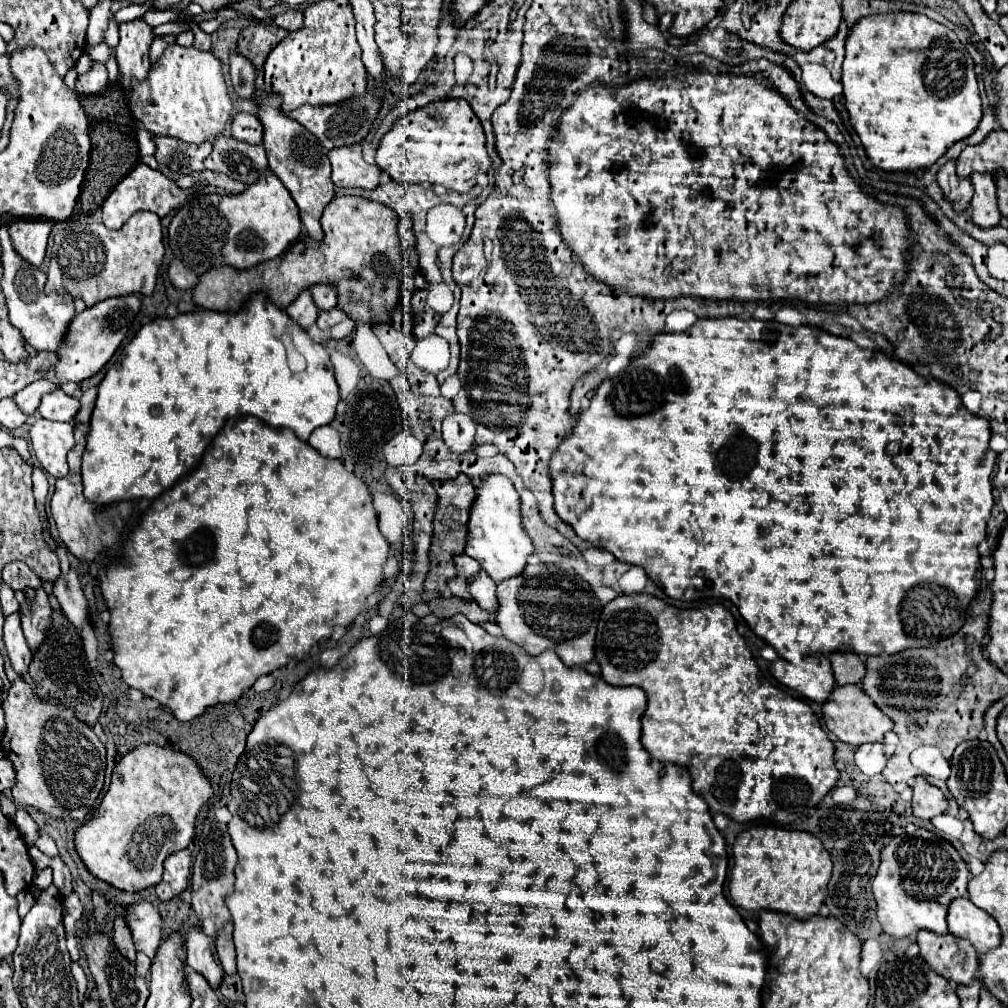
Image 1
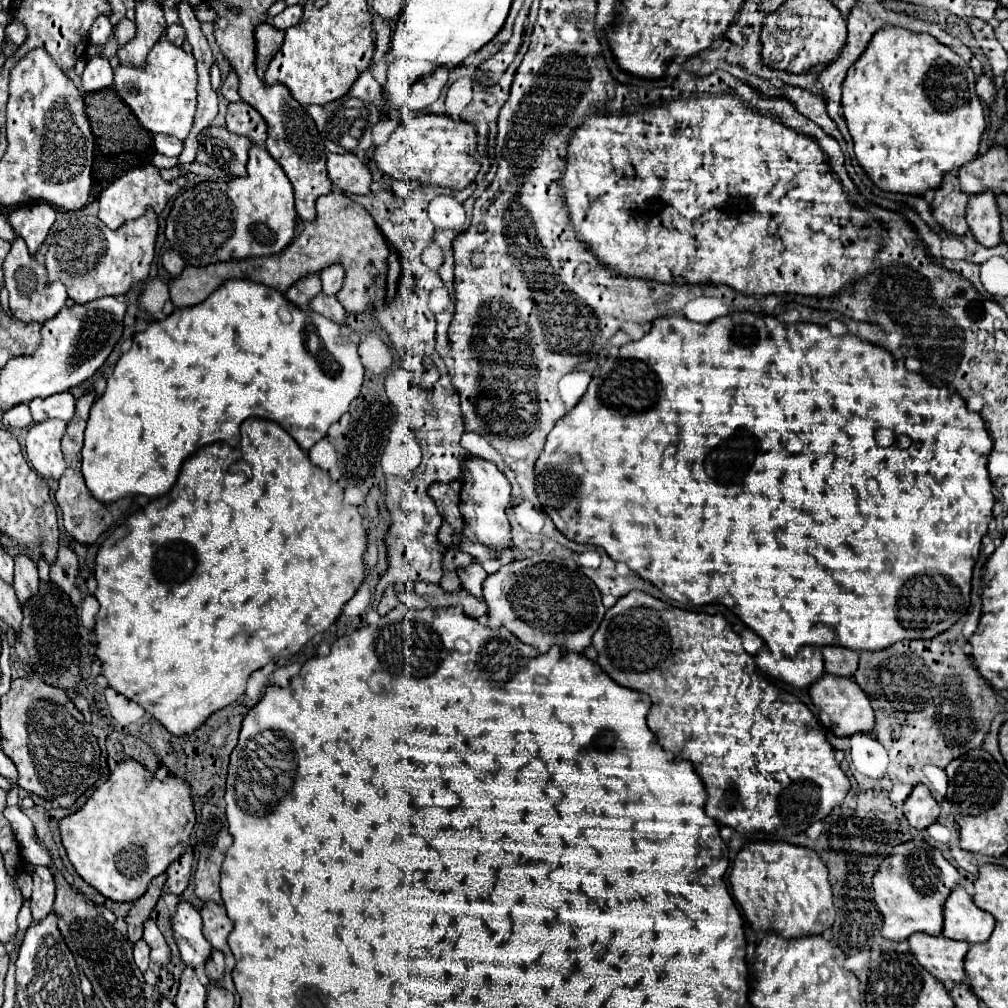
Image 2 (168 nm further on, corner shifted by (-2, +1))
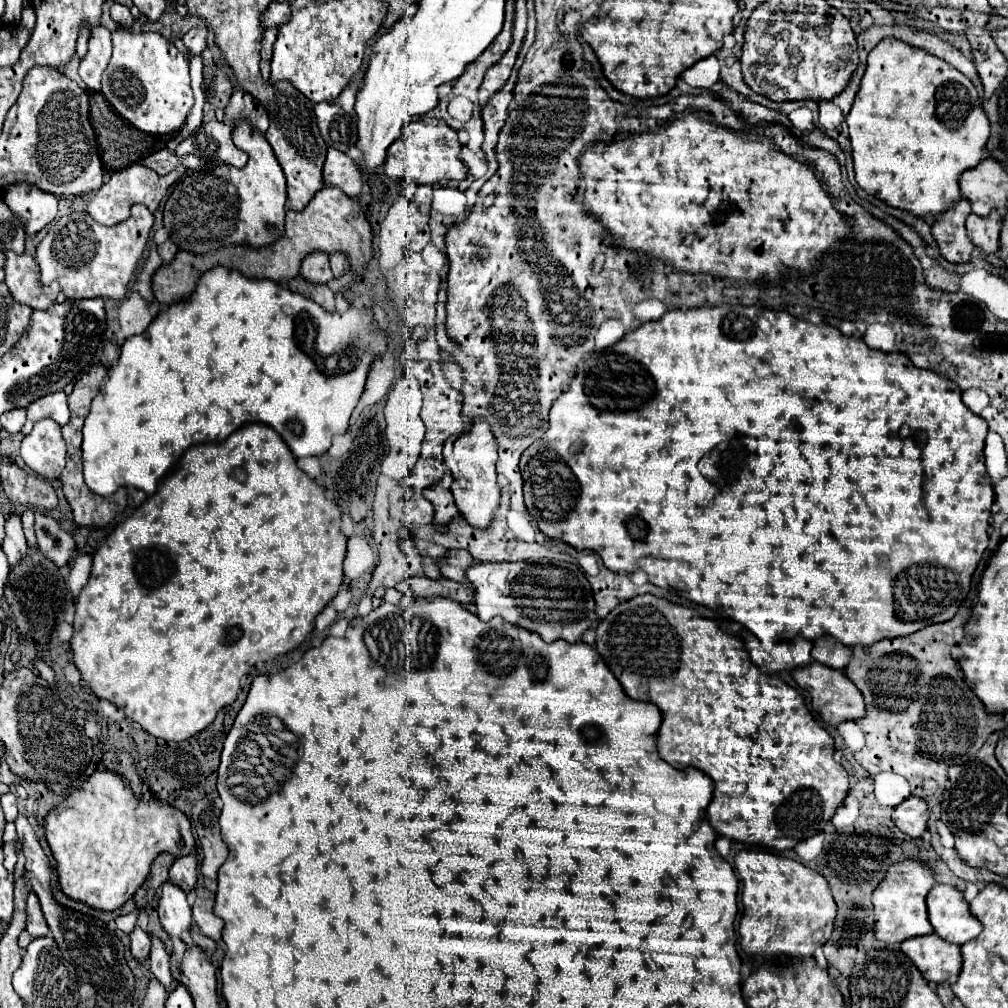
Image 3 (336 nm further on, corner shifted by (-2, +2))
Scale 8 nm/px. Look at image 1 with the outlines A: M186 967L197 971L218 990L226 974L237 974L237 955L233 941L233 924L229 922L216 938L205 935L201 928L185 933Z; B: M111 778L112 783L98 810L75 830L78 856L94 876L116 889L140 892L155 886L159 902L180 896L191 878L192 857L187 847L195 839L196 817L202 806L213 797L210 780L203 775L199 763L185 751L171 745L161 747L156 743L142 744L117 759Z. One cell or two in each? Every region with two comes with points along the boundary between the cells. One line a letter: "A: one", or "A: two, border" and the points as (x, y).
A: two, border (215, 938), (214, 951), (218, 962), (226, 973)
B: two, border (186, 848), (172, 852), (163, 861), (162, 877), (155, 886)

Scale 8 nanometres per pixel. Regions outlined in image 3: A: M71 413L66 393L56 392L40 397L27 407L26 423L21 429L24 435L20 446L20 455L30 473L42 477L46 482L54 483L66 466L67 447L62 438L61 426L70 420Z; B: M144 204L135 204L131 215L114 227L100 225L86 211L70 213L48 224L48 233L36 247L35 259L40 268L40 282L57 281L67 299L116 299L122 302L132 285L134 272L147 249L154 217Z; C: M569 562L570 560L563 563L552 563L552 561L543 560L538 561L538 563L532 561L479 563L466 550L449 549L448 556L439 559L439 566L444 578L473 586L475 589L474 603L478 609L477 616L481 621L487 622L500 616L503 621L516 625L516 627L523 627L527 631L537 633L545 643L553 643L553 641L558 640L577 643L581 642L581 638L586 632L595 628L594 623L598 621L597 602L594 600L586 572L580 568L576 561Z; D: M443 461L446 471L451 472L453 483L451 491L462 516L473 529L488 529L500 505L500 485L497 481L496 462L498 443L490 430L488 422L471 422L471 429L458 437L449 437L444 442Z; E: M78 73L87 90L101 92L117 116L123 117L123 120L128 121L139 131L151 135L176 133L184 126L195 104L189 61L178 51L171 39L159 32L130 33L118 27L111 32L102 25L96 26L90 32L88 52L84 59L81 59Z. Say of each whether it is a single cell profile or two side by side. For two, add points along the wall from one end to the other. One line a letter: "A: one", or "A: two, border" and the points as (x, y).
A: two, border (61, 425), (55, 420), (45, 417), (40, 419), (31, 431), (24, 436)
B: one
C: two, border (477, 564), (472, 565), (465, 573), (465, 576), (471, 583)
D: one
E: two, border (112, 32), (112, 49), (100, 81), (101, 91)

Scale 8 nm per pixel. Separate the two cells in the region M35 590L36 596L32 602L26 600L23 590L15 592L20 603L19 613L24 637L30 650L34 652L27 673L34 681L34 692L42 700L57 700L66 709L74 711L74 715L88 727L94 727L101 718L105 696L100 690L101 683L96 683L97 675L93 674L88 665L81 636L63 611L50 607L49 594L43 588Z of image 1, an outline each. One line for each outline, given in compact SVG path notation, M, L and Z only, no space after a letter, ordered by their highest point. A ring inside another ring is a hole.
M43 588L35 589L32 602L28 602L23 590L15 592L15 597L20 603L19 613L24 637L32 652L38 652L46 640L46 634L52 624L53 609L50 607L49 594Z
M53 610L52 624L46 634L46 640L40 646L39 651L33 654L29 673L35 684L34 692L40 699L49 701L57 700L59 704L74 711L78 719L86 723L88 727L94 727L101 718L103 710L104 694L100 690L101 683L96 683L98 678L93 674L82 649L82 639L70 623L63 611Z

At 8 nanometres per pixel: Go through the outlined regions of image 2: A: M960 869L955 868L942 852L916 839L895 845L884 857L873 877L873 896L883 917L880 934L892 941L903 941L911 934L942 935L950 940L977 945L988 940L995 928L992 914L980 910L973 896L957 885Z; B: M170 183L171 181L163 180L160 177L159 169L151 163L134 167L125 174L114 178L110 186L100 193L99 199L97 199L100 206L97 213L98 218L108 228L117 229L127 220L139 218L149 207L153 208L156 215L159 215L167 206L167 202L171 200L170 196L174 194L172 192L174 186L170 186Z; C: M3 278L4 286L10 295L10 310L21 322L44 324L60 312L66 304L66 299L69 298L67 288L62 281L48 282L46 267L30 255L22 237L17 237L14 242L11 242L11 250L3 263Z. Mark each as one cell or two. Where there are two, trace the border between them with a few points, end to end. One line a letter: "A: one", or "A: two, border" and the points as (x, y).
A: two, border (956, 884), (943, 901), (941, 934)
B: one
C: one

